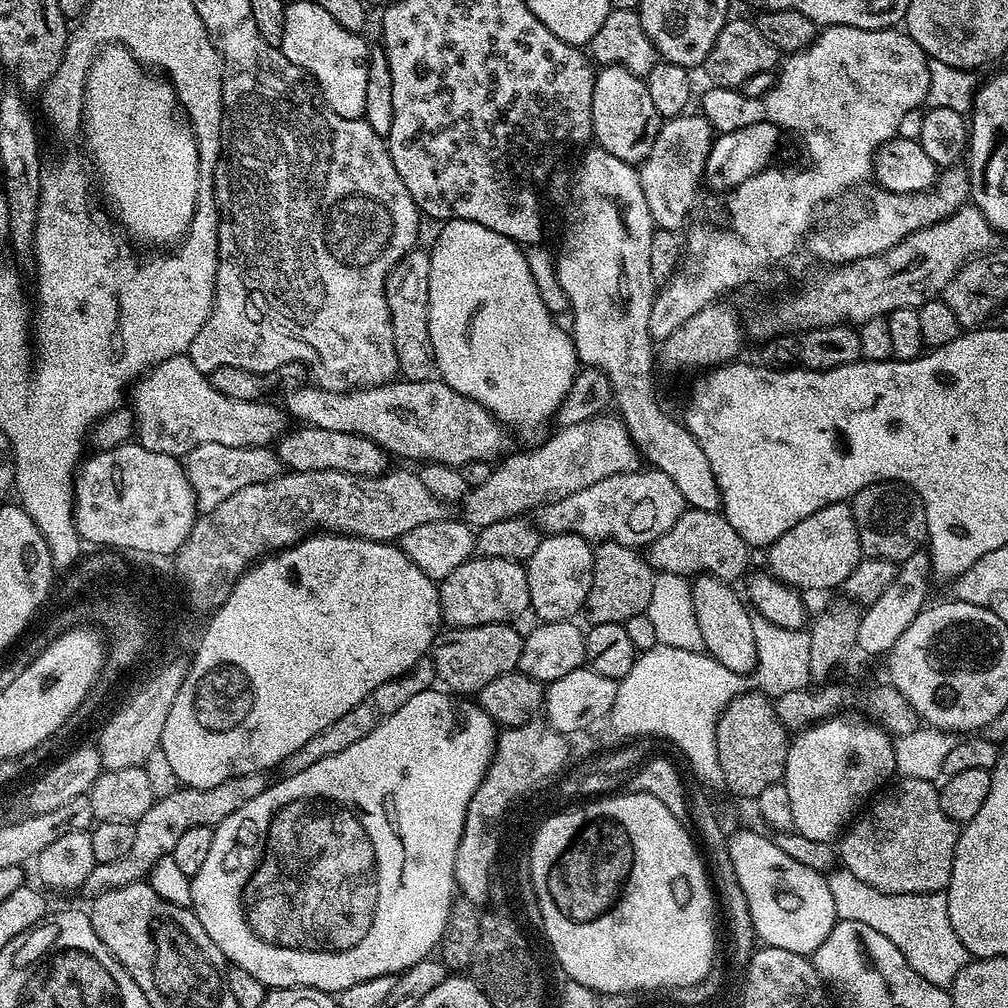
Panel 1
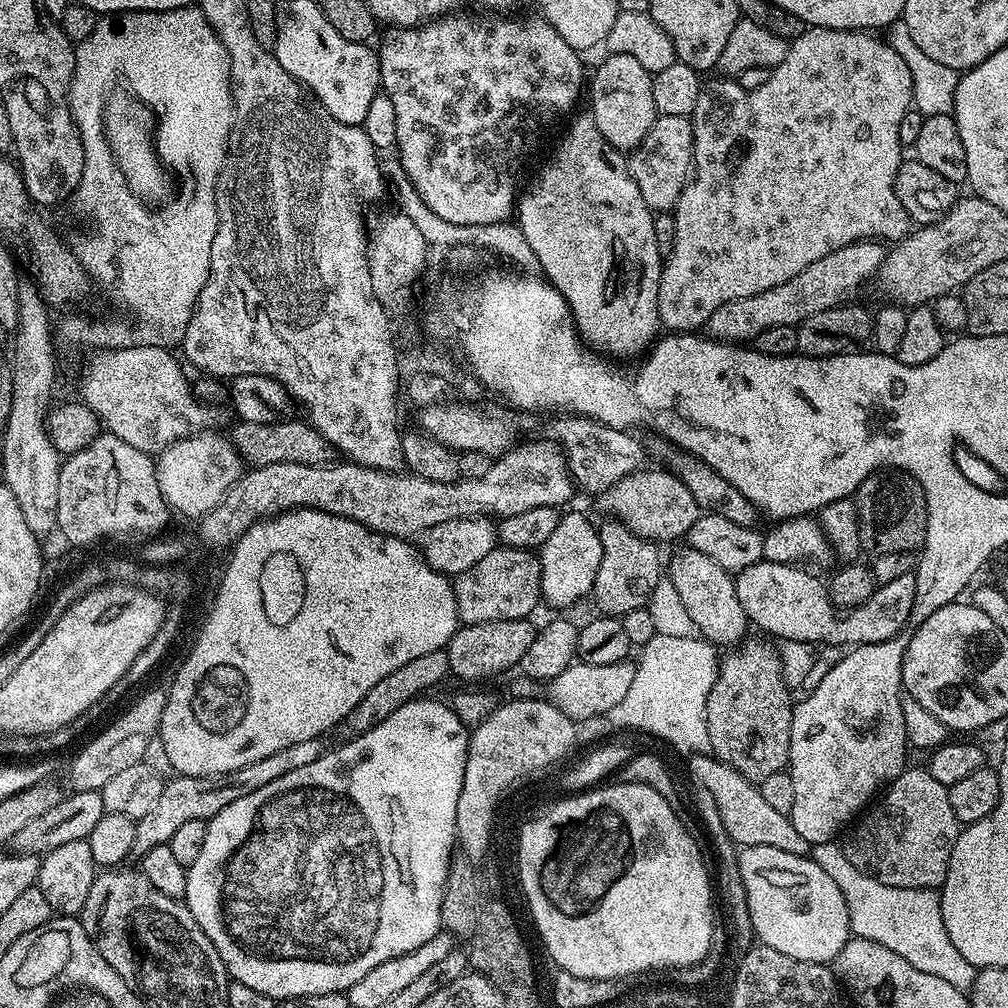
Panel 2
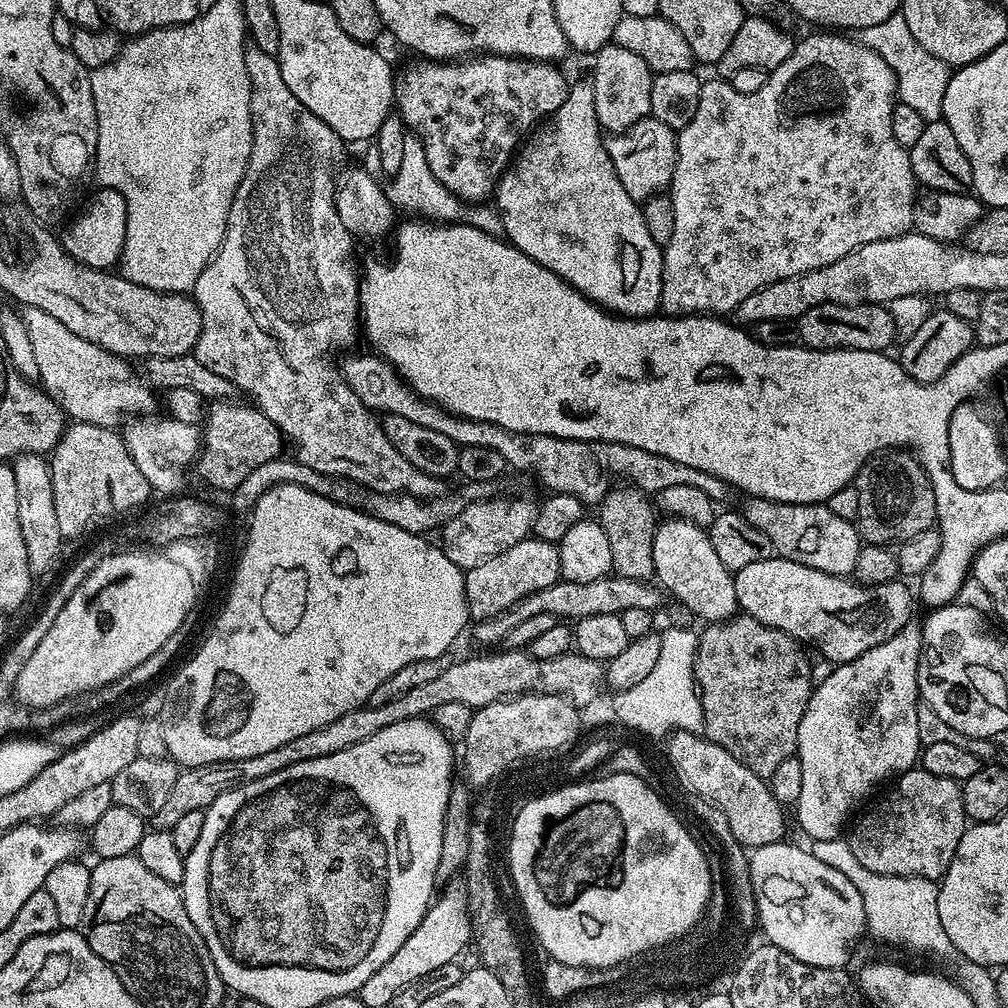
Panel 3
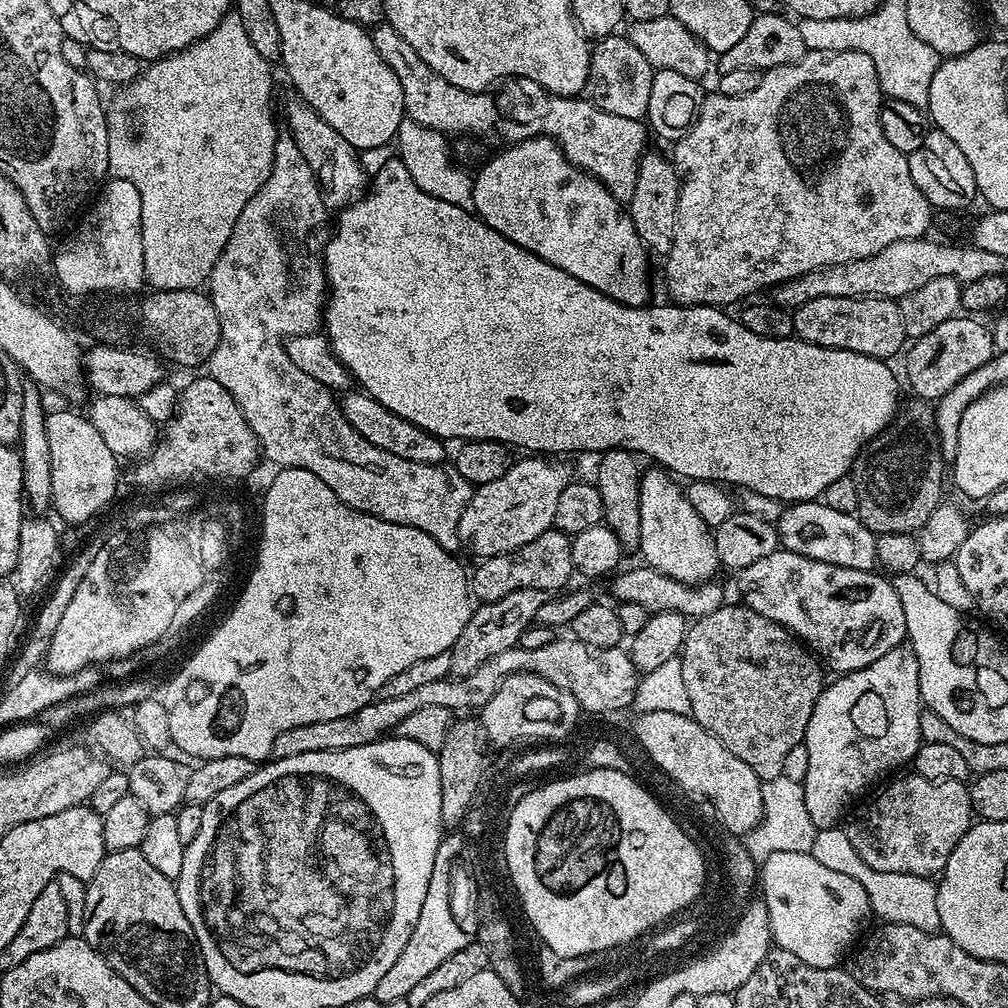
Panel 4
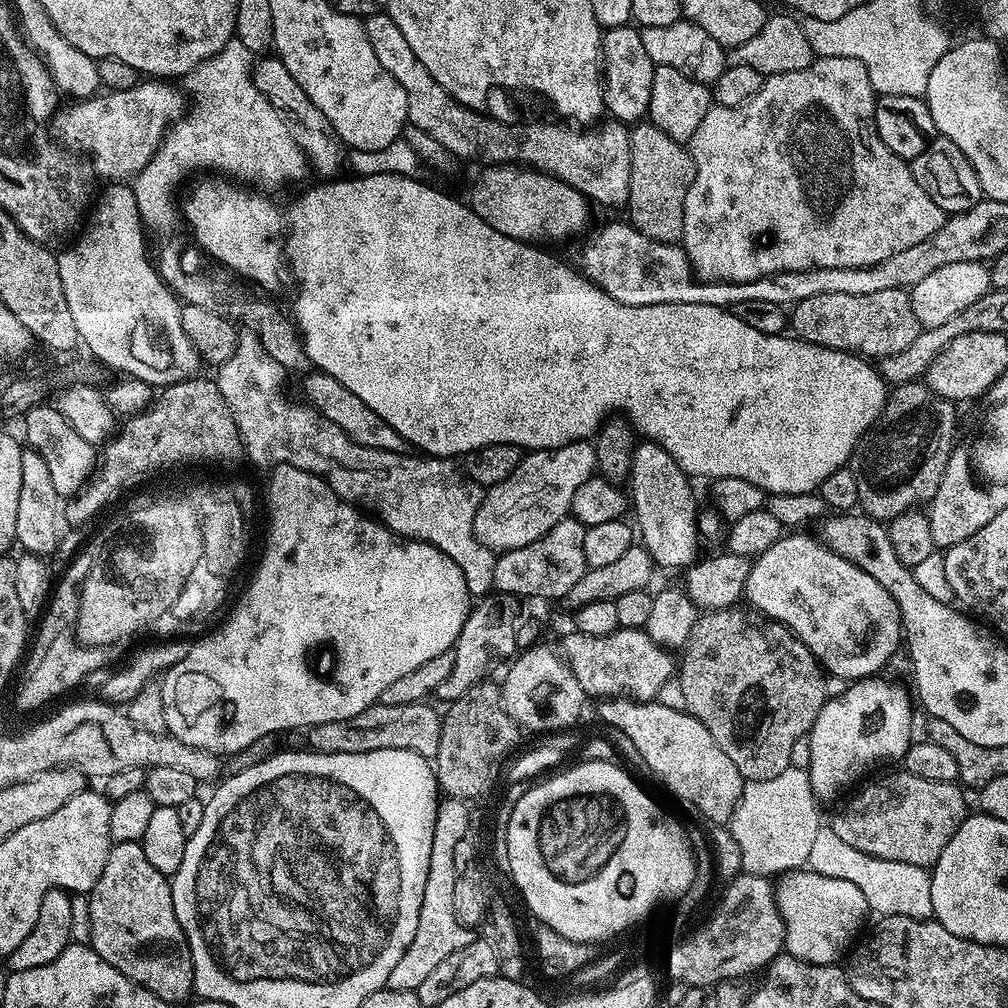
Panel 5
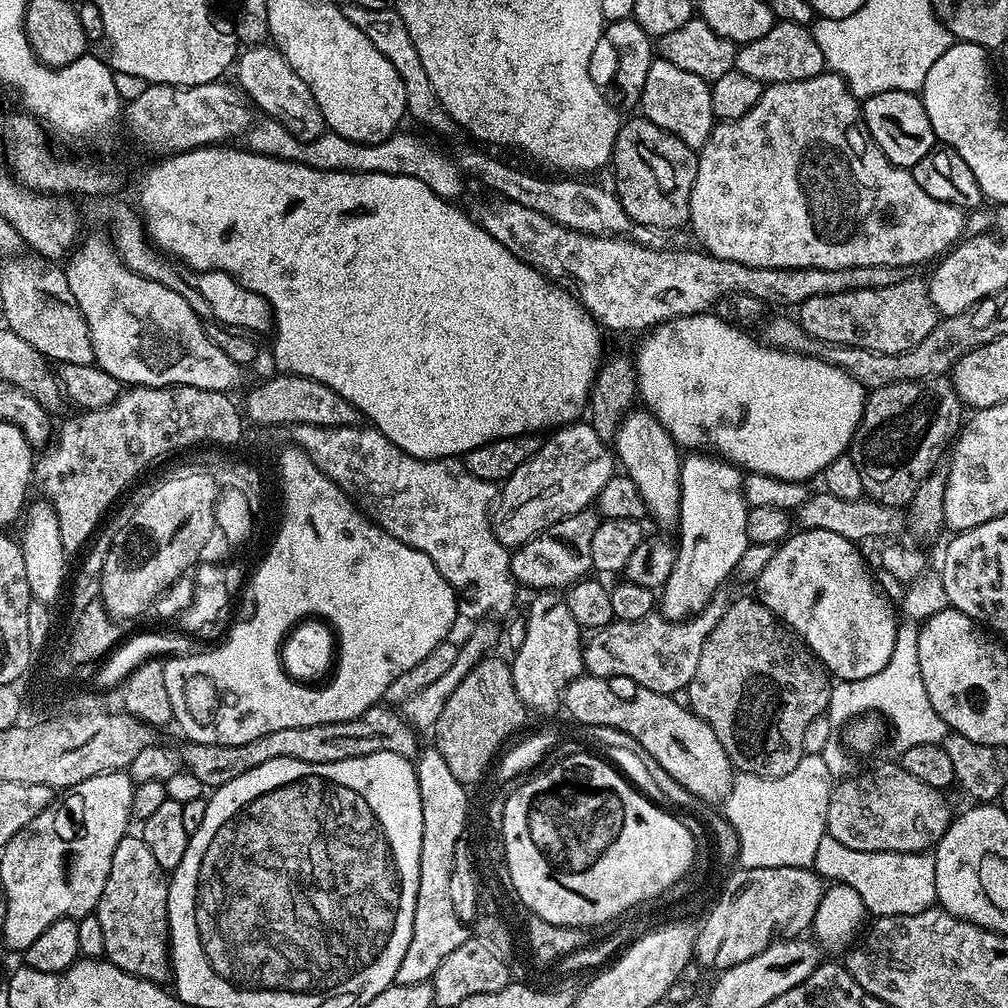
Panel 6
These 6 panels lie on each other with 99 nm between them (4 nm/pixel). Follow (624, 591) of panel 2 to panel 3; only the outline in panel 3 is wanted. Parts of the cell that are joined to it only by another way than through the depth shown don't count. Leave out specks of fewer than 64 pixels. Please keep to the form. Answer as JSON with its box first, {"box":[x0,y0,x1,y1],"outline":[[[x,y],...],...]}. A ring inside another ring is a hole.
{"box":[598,486,658,582],"outline":[[[633,486],[625,487],[613,488],[606,494],[606,498],[600,501],[598,519],[602,530],[606,530],[606,538],[610,538],[612,572],[622,579],[648,582],[654,576],[652,538],[656,533],[658,516],[654,511],[653,501],[645,493]]]}

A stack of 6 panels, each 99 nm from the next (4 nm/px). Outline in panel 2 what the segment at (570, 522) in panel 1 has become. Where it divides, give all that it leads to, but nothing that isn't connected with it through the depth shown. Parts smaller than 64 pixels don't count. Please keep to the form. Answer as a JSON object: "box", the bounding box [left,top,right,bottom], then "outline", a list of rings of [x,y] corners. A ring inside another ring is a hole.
{"box":[599,471,702,543],"outline":[[[636,471],[599,493],[600,508],[605,512],[603,515],[623,521],[630,530],[646,540],[662,543],[683,539],[702,515],[694,494],[672,472],[646,471]]]}

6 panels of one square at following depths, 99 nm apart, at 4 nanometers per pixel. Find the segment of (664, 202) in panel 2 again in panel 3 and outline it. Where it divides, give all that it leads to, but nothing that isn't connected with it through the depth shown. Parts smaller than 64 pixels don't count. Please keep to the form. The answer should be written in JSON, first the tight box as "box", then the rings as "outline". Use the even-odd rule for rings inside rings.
{"box":[607,118,676,202],"outline":[[[651,118],[639,120],[626,132],[607,137],[610,162],[630,198],[643,202],[669,191],[676,165],[676,138],[673,128]]]}

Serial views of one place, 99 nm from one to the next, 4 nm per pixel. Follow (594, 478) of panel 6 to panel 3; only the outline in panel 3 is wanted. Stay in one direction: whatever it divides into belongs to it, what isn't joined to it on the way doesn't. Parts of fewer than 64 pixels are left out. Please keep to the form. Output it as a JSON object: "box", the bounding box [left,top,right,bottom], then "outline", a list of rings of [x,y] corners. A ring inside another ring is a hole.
{"box":[442,496,537,570],"outline":[[[500,496],[497,500],[465,503],[464,509],[443,525],[442,547],[446,558],[465,570],[482,566],[482,562],[494,558],[494,554],[502,554],[502,550],[510,550],[510,546],[518,546],[518,542],[532,536],[537,509],[537,501],[527,500],[524,496],[512,496],[509,500]]]}

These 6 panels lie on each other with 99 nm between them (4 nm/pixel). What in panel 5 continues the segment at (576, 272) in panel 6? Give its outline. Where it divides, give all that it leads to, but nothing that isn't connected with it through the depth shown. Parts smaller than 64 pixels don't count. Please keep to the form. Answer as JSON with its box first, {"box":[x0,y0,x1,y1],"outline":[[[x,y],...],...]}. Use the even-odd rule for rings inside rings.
{"box":[583,223,846,309],"outline":[[[631,223],[608,224],[601,232],[596,232],[588,240],[584,248],[583,275],[603,290],[610,298],[622,302],[626,306],[650,306],[651,304],[709,304],[719,308],[731,309],[737,304],[754,302],[774,302],[791,306],[806,298],[814,298],[814,294],[846,294],[840,288],[840,280],[844,276],[844,268],[811,268],[797,272],[779,272],[773,276],[763,276],[750,282],[720,282],[697,278],[688,263],[688,256],[683,247],[676,244],[663,244],[643,236]]]}

